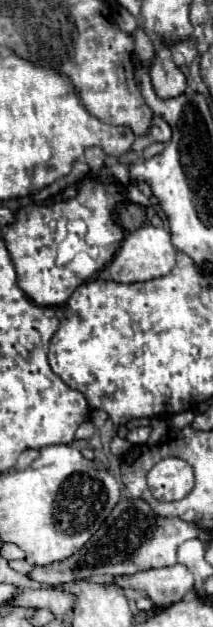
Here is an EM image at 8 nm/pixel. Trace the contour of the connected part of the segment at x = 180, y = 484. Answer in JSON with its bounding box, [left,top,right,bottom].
[147,458,193,500]

